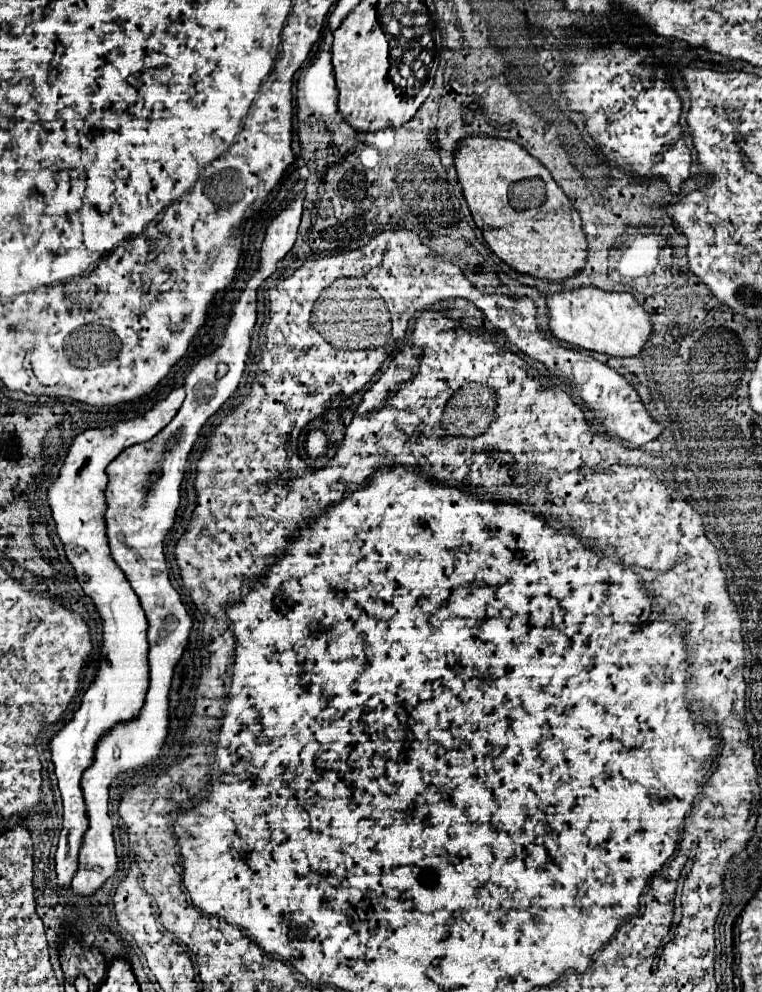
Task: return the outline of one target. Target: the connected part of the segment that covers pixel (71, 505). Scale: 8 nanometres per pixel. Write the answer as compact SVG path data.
M173 390L165 400L157 402L149 412L139 418L119 422L101 430L85 430L71 442L57 480L47 488L49 506L57 526L57 536L63 542L65 556L71 562L77 582L83 592L93 600L95 610L103 622L103 648L97 674L83 694L79 710L73 718L51 738L49 750L55 764L55 776L63 796L63 828L59 836L59 848L55 854L57 876L61 886L69 886L77 870L79 842L83 842L83 830L87 830L83 792L79 790L79 778L91 764L95 742L115 724L133 718L147 694L149 686L149 664L147 664L147 618L139 606L139 598L131 590L127 578L115 564L109 552L107 528L105 528L105 470L127 446L139 444L141 440L153 438L161 432L177 414L185 400L185 390Z

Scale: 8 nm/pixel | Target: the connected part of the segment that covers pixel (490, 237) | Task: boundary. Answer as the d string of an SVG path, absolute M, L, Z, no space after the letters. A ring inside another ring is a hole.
M489 136L465 138L455 152L455 168L457 168L457 176L463 186L463 194L469 204L475 224L483 232L483 238L489 244L491 252L497 254L505 264L509 264L513 270L517 270L521 274L529 274L529 276L543 278L549 282L563 282L563 280L571 278L573 274L579 274L585 268L587 238L581 228L579 212L575 210L571 200L565 196L565 192L557 186L557 182L551 178L549 170L537 158L527 154L527 150L523 150L519 144L515 144L511 140L501 140L501 138L489 138ZM525 178L541 178L547 186L547 200L541 208L517 212L509 206L507 190L509 190L509 184L525 180Z

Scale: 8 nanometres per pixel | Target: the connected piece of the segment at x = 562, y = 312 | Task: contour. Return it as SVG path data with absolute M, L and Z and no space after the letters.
M581 286L577 290L547 296L547 306L553 336L587 352L601 352L619 358L637 356L653 334L649 312L629 292L605 292Z

